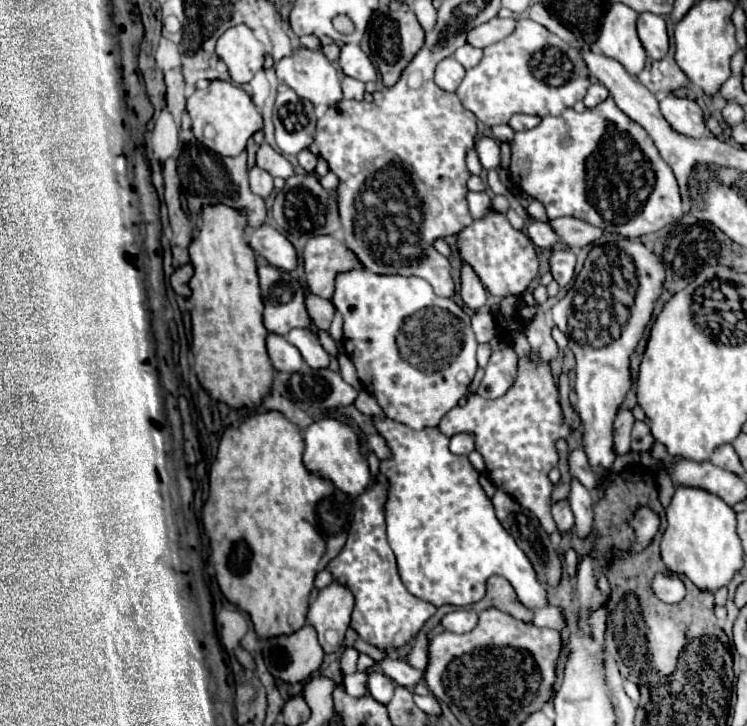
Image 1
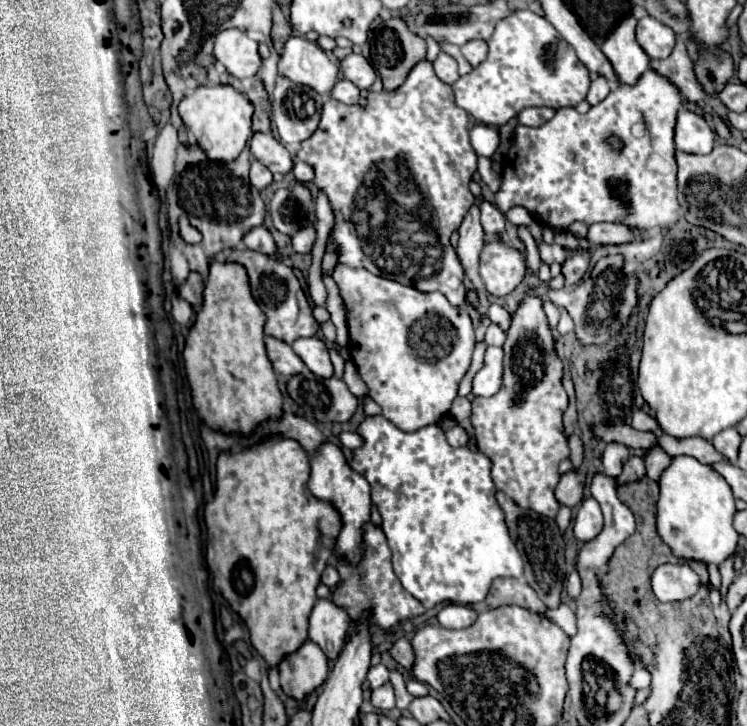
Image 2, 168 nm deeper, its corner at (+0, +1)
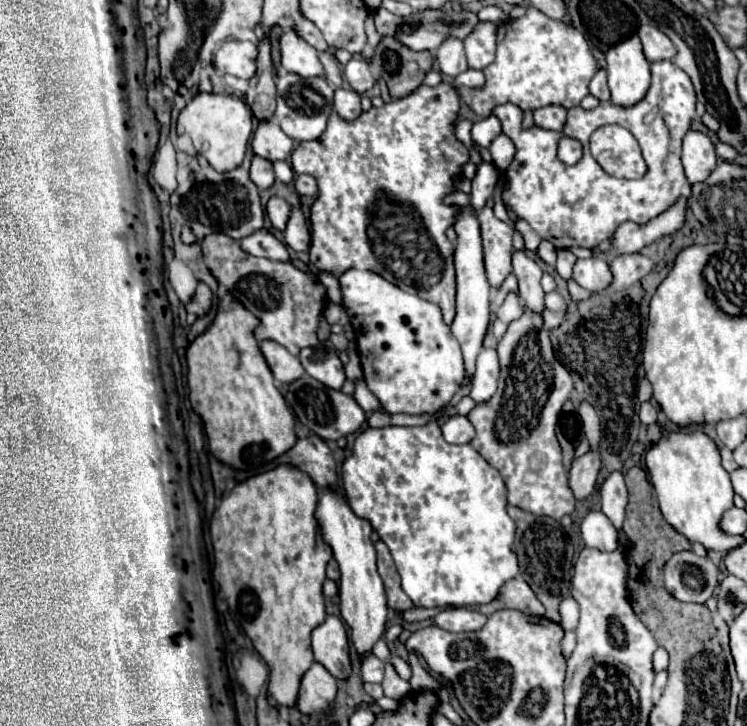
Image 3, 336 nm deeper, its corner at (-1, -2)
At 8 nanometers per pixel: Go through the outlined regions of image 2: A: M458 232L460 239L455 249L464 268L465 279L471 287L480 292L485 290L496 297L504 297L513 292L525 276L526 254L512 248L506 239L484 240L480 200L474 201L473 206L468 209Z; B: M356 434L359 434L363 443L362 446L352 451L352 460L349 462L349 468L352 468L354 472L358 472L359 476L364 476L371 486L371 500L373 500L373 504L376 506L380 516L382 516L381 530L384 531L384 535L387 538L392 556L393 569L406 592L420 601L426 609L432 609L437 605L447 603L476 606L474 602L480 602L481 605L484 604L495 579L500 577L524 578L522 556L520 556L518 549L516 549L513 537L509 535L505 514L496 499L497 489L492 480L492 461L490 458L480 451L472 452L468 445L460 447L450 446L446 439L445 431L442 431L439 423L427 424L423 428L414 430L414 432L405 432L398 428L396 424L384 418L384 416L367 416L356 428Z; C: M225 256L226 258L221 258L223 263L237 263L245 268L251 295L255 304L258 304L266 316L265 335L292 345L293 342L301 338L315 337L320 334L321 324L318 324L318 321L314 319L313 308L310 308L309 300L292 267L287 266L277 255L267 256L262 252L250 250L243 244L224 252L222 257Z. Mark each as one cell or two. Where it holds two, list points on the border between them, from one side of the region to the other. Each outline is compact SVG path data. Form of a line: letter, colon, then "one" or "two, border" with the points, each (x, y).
A: two, border (485, 241), (478, 256), (478, 272), (484, 289)
B: one
C: one

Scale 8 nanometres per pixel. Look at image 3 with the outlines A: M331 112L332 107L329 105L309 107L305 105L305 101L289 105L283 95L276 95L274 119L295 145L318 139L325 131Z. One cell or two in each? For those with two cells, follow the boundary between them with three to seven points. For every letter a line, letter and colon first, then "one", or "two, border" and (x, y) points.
A: one

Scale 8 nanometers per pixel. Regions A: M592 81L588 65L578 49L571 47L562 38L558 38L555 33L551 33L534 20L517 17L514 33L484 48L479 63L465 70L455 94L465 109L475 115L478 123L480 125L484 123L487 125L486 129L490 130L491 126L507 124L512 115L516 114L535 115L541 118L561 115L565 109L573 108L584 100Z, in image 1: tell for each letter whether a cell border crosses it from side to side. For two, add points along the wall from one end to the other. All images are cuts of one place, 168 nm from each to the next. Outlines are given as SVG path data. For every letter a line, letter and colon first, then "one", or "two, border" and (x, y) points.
A: one

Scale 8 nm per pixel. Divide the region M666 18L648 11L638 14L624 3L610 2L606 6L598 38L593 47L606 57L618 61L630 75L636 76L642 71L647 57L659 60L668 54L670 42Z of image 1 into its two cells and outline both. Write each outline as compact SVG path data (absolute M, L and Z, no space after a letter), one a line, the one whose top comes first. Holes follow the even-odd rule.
M610 2L601 20L594 49L618 61L630 75L642 71L647 53L638 37L639 14L624 3Z
M639 13L637 32L647 57L662 59L669 52L670 42L667 33L667 17L656 13Z

